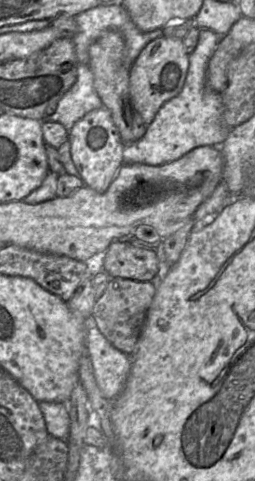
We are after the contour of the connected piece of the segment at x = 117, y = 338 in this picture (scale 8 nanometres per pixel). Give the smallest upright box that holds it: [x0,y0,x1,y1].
[92,277,156,355]

